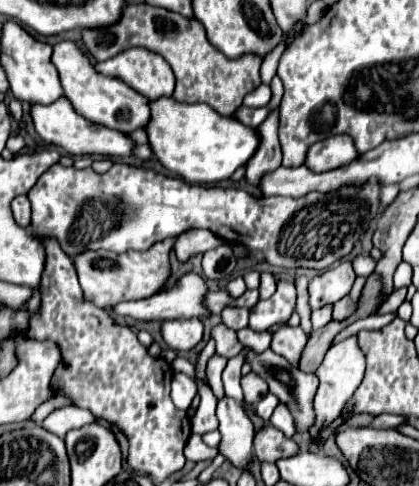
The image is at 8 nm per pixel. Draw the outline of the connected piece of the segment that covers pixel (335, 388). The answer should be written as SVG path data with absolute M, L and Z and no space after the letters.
M351 337L351 339L345 339L343 343L339 345L333 345L323 363L319 365L317 373L319 377L319 389L315 393L315 399L313 399L313 411L315 411L315 423L309 427L309 439L317 445L319 451L323 451L323 441L321 441L321 429L329 427L341 413L343 405L351 399L351 395L355 393L355 389L361 385L363 381L363 353L359 351L359 345L357 345L357 339Z

